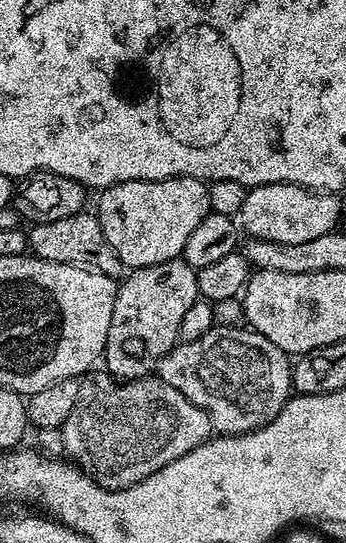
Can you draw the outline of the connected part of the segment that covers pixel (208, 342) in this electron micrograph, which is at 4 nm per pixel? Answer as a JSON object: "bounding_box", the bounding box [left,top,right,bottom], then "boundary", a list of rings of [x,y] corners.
{"bounding_box":[156,325,292,435],"boundary":[[[215,325],[211,331],[204,333],[204,337],[196,337],[196,341],[179,342],[164,358],[158,360],[156,375],[157,378],[164,380],[168,385],[172,385],[172,389],[180,389],[180,393],[184,393],[184,397],[188,397],[188,401],[192,401],[192,405],[204,409],[210,418],[211,428],[223,435],[247,435],[250,431],[259,431],[259,429],[271,423],[282,412],[282,406],[286,404],[287,399],[291,398],[292,395],[291,356],[284,354],[279,347],[272,345],[272,341],[268,341],[260,333],[251,331],[242,325],[236,327],[220,327]]]}

